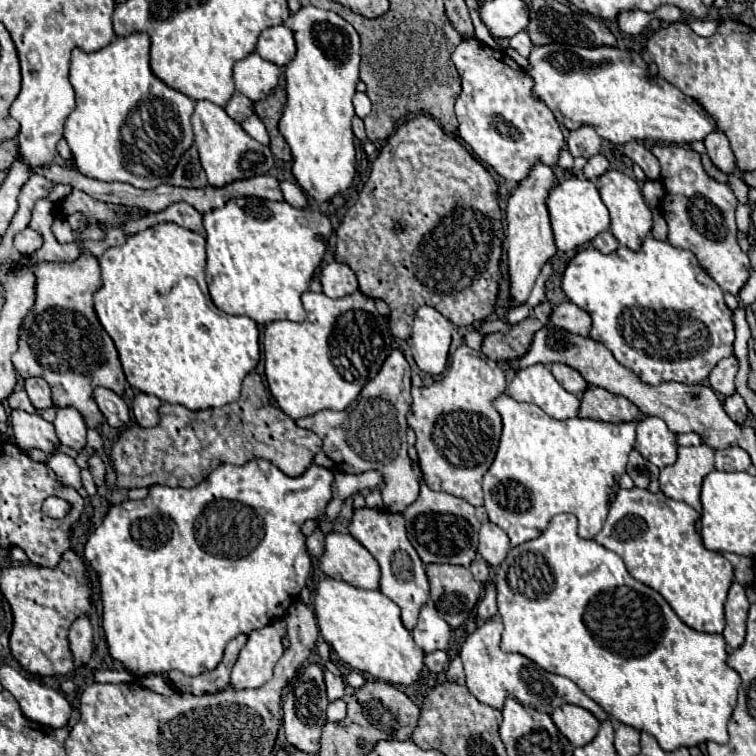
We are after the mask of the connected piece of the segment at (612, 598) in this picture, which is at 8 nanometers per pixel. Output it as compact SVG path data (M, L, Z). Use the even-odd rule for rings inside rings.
M571 513L555 515L551 519L549 527L537 539L531 539L523 545L517 545L509 551L507 559L497 569L497 603L499 603L499 613L501 613L501 619L503 619L503 625L505 625L505 631L503 631L503 637L501 637L501 649L503 651L521 653L521 655L529 657L531 661L535 661L545 671L569 677L571 681L575 681L579 685L579 689L583 689L583 693L587 693L595 703L599 703L613 719L625 723L629 727L635 727L637 731L651 733L659 741L661 749L673 751L673 749L679 749L679 747L691 747L691 745L699 745L699 743L705 743L705 741L715 741L715 743L727 743L729 741L727 723L729 723L731 713L737 705L737 687L741 685L741 677L735 669L731 669L727 665L727 643L725 643L725 639L717 633L701 633L701 631L695 631L689 625L685 625L677 617L677 613L671 609L671 605L663 599L661 593L657 593L649 585L645 585L645 583L641 583L641 581L637 581L629 575L623 559L615 551L599 545L593 539L579 537L575 515L571 515Z

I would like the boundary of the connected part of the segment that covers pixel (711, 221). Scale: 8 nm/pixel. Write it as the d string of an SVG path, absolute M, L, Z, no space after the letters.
M655 145L651 153L661 163L661 183L665 187L665 199L661 203L661 211L665 215L671 245L679 249L691 249L703 269L717 281L721 291L729 291L733 295L745 285L749 273L749 257L741 251L737 243L737 225L735 225L735 207L737 199L727 183L715 181L707 175L701 155L691 147L681 145Z

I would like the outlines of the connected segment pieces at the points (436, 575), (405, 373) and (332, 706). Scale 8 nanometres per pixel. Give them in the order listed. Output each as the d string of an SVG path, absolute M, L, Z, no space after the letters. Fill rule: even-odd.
M427 565L431 599L439 615L457 629L477 605L481 585L461 565Z
M391 351L391 357L383 363L381 371L375 379L371 379L359 393L359 397L345 409L345 411L317 411L309 417L297 419L299 427L305 427L313 433L317 433L323 441L323 455L329 459L325 465L329 465L331 471L343 471L343 473L365 473L365 471L379 471L383 475L383 507L391 513L403 513L417 497L419 497L422 473L415 461L407 455L407 421L405 415L411 409L411 367L401 351Z
M331 701L327 707L327 721L343 721L345 717L345 701Z

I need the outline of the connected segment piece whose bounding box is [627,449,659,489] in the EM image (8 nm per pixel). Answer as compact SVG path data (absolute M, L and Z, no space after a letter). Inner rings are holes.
M631 451L629 453L629 463L627 463L627 473L629 473L629 477L633 479L633 483L637 485L637 487L647 487L649 485L649 481L651 481L651 477L655 477L655 475L659 475L659 467L655 467L653 463L649 463L639 451Z

